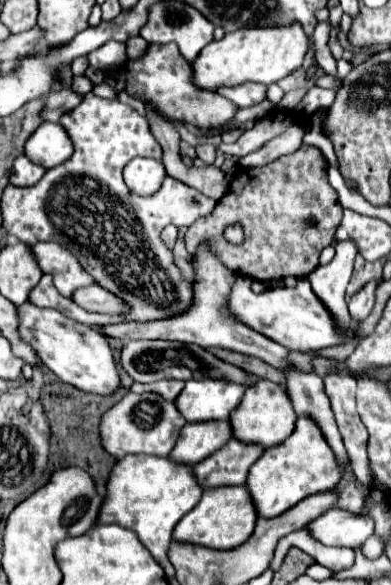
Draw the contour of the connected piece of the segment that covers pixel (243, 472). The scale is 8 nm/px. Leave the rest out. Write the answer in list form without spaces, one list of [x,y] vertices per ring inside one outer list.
[[[230,439],[220,451],[194,465],[194,475],[204,489],[244,485],[248,469],[260,459],[262,453],[262,447],[250,447],[246,443],[238,443],[238,439]]]

